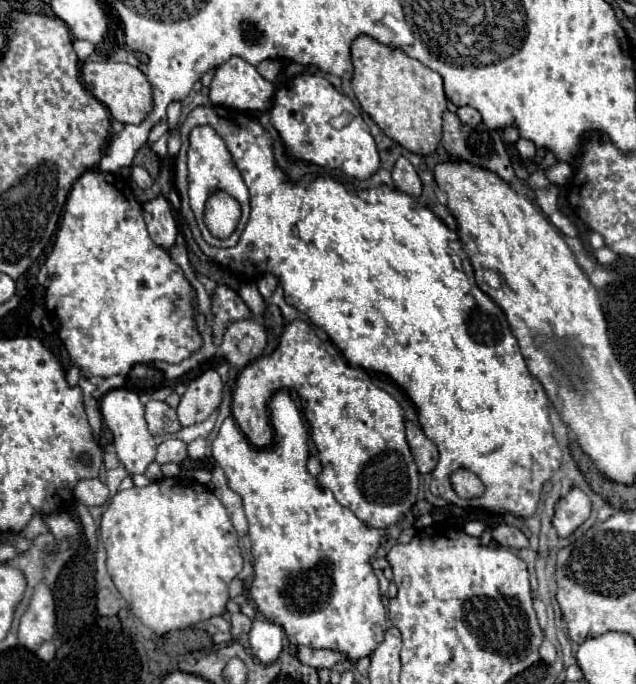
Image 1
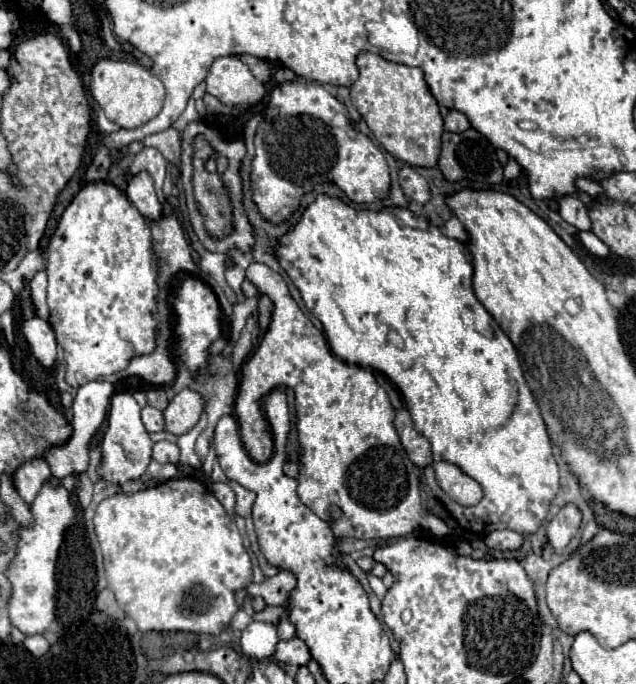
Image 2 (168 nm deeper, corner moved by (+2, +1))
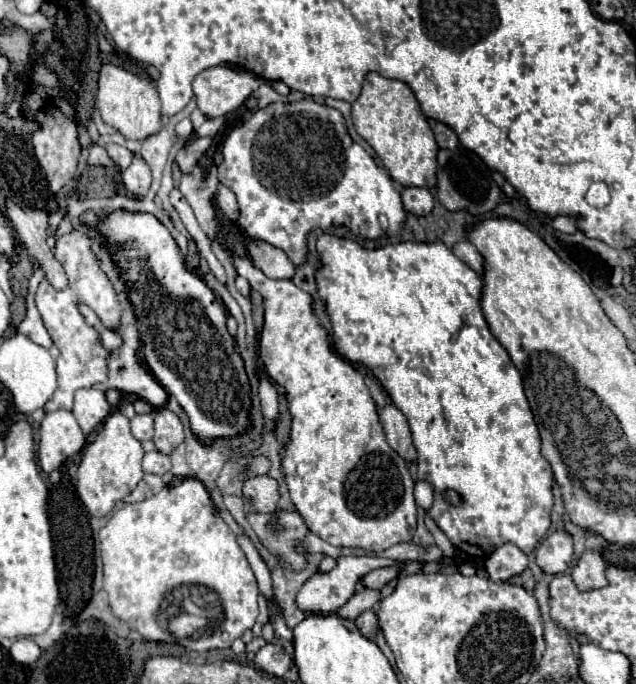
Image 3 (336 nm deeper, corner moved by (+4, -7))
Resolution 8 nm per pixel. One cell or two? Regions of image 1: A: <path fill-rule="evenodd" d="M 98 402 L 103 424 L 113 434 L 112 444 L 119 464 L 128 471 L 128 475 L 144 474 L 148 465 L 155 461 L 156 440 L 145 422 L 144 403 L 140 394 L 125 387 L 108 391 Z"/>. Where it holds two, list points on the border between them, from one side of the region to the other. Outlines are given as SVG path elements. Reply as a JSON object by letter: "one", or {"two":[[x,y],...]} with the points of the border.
{"A":"one"}

